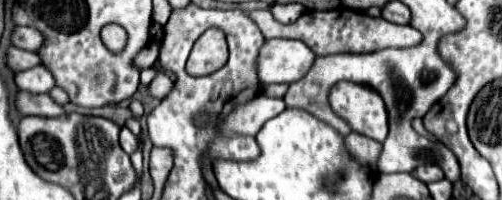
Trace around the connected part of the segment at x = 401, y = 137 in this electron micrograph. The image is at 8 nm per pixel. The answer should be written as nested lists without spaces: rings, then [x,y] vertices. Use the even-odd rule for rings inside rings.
[[[396,125],[394,129],[390,129],[386,141],[382,143],[382,153],[378,157],[378,173],[398,173],[398,171],[410,173],[420,165],[438,165],[444,171],[444,177],[452,183],[460,179],[460,165],[456,161],[456,155],[446,145],[416,135],[416,131],[410,125]]]

